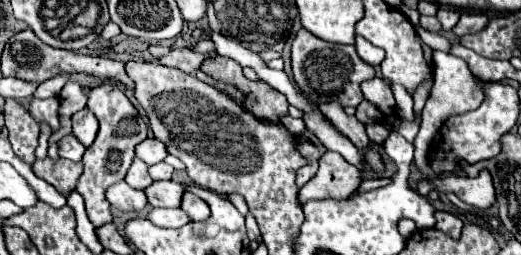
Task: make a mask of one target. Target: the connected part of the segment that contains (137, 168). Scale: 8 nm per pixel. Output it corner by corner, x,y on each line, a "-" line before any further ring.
133,159
129,171
127,171
127,177
125,177
127,185
131,185
133,189
145,189
149,187
149,183
153,181
149,175
147,175
147,165
141,161
141,159

